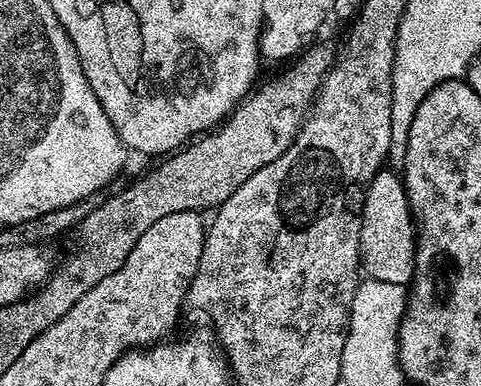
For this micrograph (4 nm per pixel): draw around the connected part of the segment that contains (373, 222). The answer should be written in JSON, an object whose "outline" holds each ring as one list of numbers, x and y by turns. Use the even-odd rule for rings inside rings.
{"outline":[[389,167,379,170,370,181,363,200,361,235,359,236,359,261,362,272,370,279,406,286,414,280,415,239,417,231,411,216,407,189,400,174]]}

